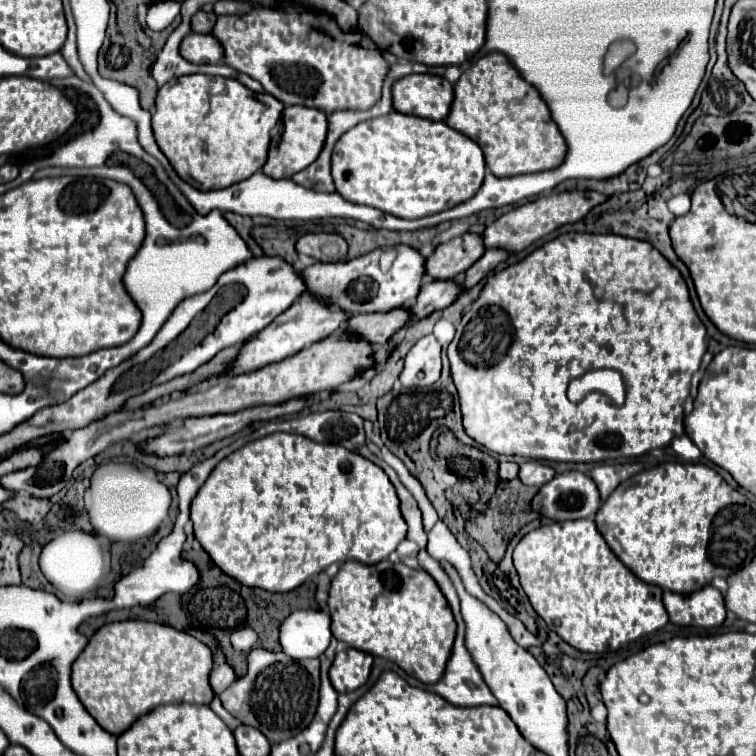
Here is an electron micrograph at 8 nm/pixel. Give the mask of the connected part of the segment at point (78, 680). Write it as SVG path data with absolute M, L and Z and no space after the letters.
M115 621L103 625L81 651L71 667L71 685L89 715L111 735L121 735L139 715L149 713L153 707L163 703L197 703L209 705L213 689L209 685L209 673L213 669L211 651L195 637L177 631L169 625L151 621Z

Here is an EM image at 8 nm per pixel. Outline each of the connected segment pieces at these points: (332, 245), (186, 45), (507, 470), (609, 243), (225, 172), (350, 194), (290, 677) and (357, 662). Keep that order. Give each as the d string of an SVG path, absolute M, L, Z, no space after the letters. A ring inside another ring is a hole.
M307 233L299 237L295 249L297 253L315 257L321 263L343 261L347 255L347 243L337 233Z
M189 33L179 45L179 53L189 63L221 63L223 47L213 35Z
M502 462L499 464L499 478L502 481L510 481L517 477L519 465L515 462Z
M567 233L559 235L557 239L545 243L533 251L523 261L487 277L485 291L481 291L479 299L473 303L471 311L463 315L463 319L457 325L455 339L447 347L447 357L451 363L451 377L459 393L461 413L463 413L463 427L465 433L487 447L489 451L501 453L501 455L519 455L525 459L543 459L543 461L573 461L573 463L599 463L619 457L637 457L651 449L665 447L671 443L671 439L681 437L685 433L683 429L683 401L689 397L691 389L691 377L701 365L701 357L707 351L705 345L705 325L697 317L687 285L681 277L681 273L647 241L629 239L621 235L591 235L591 233ZM609 367L623 375L627 383L627 399L623 405L609 403L601 393L589 393L583 401L571 403L565 395L567 385L571 379L581 377L585 371Z
M187 75L159 89L151 127L159 149L185 183L201 191L223 189L263 167L271 139L269 131L281 119L283 107L275 97L257 95L235 79Z
M391 111L383 117L363 121L339 137L331 155L331 175L335 191L343 199L381 209L401 219L417 219L451 209L473 197L485 177L485 159L475 141L451 129L447 123Z
M251 649L249 657L249 671L245 677L237 679L235 683L231 683L231 687L227 687L227 691L223 691L219 695L223 707L237 717L241 723L257 727L267 739L269 743L277 743L277 741L285 741L293 735L297 735L301 729L305 729L317 709L317 699L319 699L319 659L291 659L287 657L283 651L267 651L267 649Z
M353 647L337 653L329 669L329 679L333 689L337 693L343 693L343 691L355 691L357 687L361 687L369 677L371 663L373 663L373 657L369 653Z

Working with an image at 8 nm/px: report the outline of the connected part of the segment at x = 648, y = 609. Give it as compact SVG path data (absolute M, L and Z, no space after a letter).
M593 519L553 521L548 525L533 529L533 531L527 533L527 535L519 541L519 545L515 547L515 551L513 551L513 561L515 561L515 569L517 569L519 577L521 577L521 587L523 587L525 595L529 597L529 601L531 601L533 609L537 611L537 615L547 623L547 627L549 627L551 631L555 631L563 641L567 641L569 645L573 645L573 647L579 649L579 651L587 651L587 653L605 653L607 649L609 649L609 651L617 651L617 649L623 647L625 643L631 643L631 641L639 639L639 637L643 637L643 635L649 635L649 633L661 629L661 627L667 625L667 621L669 621L669 615L667 615L667 611L665 611L665 607L663 607L663 603L661 603L661 589L659 589L657 585L649 585L649 583L637 579L637 577L615 557L615 553L609 549L607 541L605 541L603 535L599 533L599 529L597 529L597 525L595 525Z

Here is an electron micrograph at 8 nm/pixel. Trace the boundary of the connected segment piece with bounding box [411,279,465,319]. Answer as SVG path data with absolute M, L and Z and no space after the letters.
M457 279L449 281L431 281L423 285L415 305L411 307L411 319L423 319L433 311L449 307L465 289L459 285Z

